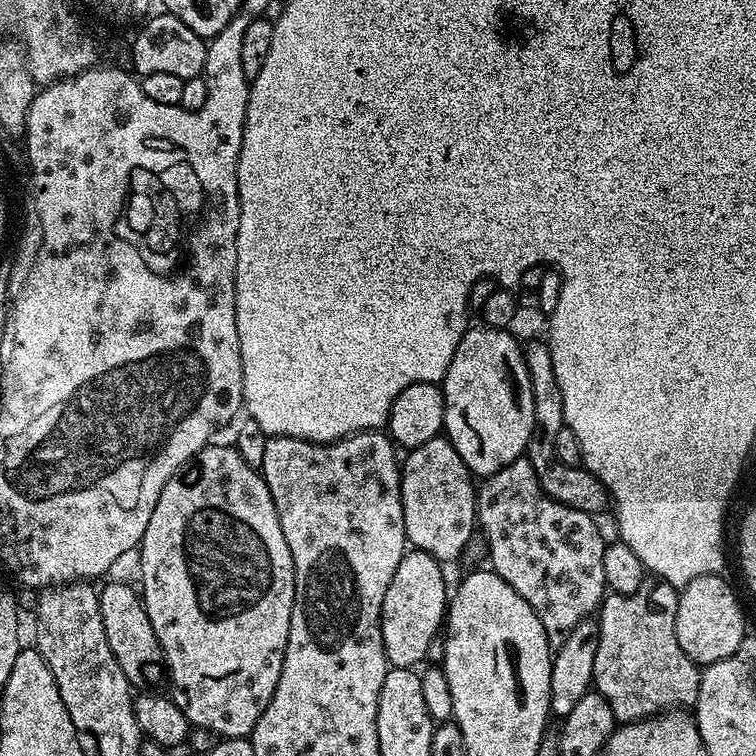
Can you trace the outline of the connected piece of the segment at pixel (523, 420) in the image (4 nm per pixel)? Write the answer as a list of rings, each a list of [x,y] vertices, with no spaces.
[[[469,327],[465,332],[444,375],[444,432],[454,450],[458,450],[462,462],[466,462],[473,477],[487,478],[502,470],[502,466],[510,466],[510,462],[521,459],[527,453],[536,423],[534,394],[530,386],[530,374],[526,370],[521,341],[516,341],[511,336],[511,331],[503,328],[479,327]]]

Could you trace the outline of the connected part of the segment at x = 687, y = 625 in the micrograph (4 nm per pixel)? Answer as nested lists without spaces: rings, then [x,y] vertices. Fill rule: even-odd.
[[[723,575],[699,576],[679,589],[680,601],[676,615],[678,646],[697,666],[707,666],[730,658],[744,640],[744,608],[736,592],[723,580]]]

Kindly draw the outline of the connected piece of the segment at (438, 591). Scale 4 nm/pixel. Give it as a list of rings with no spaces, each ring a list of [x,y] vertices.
[[[415,550],[405,551],[386,598],[382,598],[380,629],[389,665],[394,668],[416,668],[425,659],[429,643],[442,628],[446,620],[446,609],[450,599],[450,588],[444,585],[441,561],[430,554]]]

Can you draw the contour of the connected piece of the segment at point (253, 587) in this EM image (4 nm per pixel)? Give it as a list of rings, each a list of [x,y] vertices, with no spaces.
[[[209,443],[207,448],[198,452],[195,460],[179,474],[172,476],[170,482],[166,482],[162,494],[158,494],[154,514],[150,514],[146,534],[138,545],[141,584],[139,587],[142,589],[144,609],[150,618],[150,626],[154,626],[154,634],[158,634],[158,642],[164,651],[167,679],[172,679],[172,684],[176,687],[170,692],[170,698],[178,706],[178,710],[186,714],[192,728],[205,728],[220,738],[248,738],[251,737],[258,718],[262,718],[262,710],[270,706],[270,698],[274,698],[274,690],[282,674],[286,642],[290,638],[290,614],[296,593],[296,571],[290,546],[286,546],[286,534],[282,534],[282,526],[278,522],[278,510],[270,498],[270,490],[263,475],[250,467],[238,455],[235,447],[228,445],[227,448],[224,444],[216,443]]]

